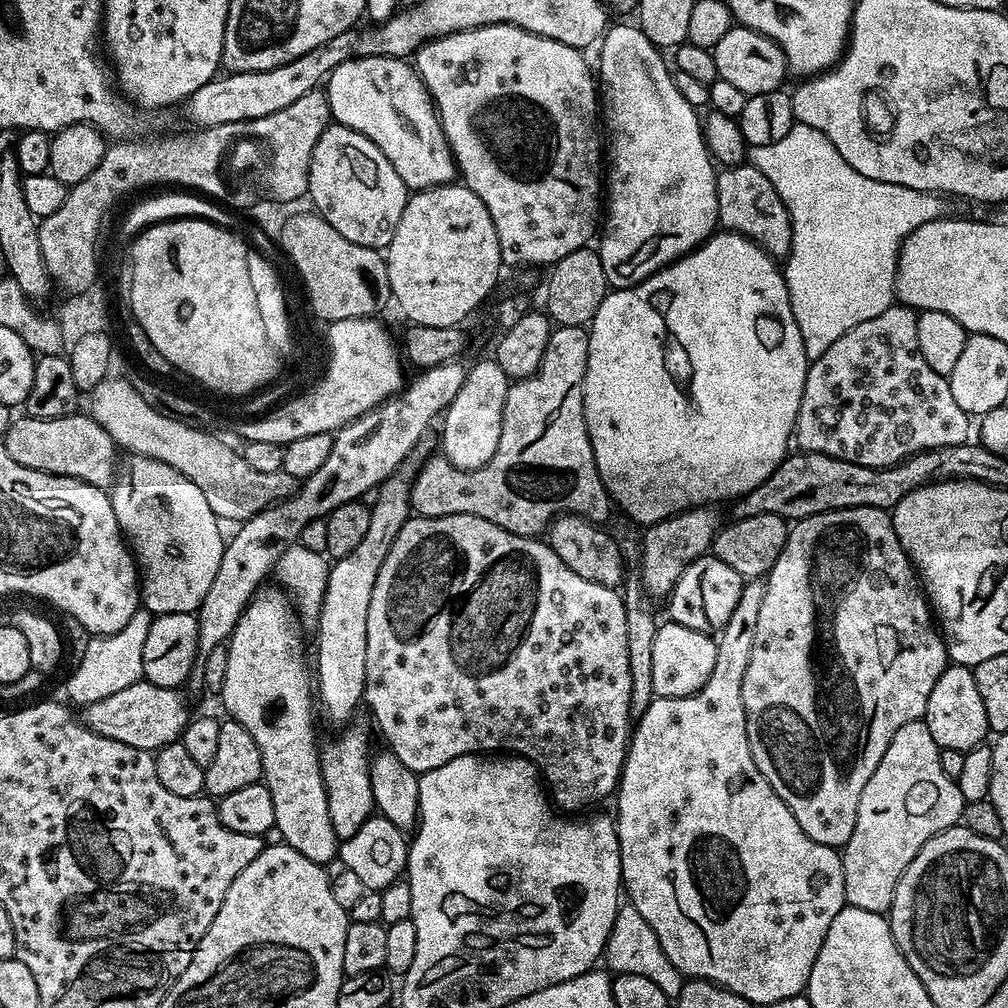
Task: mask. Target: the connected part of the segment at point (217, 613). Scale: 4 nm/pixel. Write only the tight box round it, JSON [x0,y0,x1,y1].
[194,359,465,658]

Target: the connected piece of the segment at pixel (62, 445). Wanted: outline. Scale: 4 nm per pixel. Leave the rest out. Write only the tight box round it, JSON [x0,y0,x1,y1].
[2,414,118,489]

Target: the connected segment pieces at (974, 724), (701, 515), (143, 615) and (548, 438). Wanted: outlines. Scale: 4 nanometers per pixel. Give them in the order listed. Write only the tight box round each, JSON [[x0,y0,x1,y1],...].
[[923,663,989,753],[638,506,722,597],[64,610,153,706],[412,327,614,537]]

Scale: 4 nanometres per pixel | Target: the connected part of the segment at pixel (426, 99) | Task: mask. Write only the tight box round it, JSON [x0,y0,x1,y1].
[326,56,457,190]

